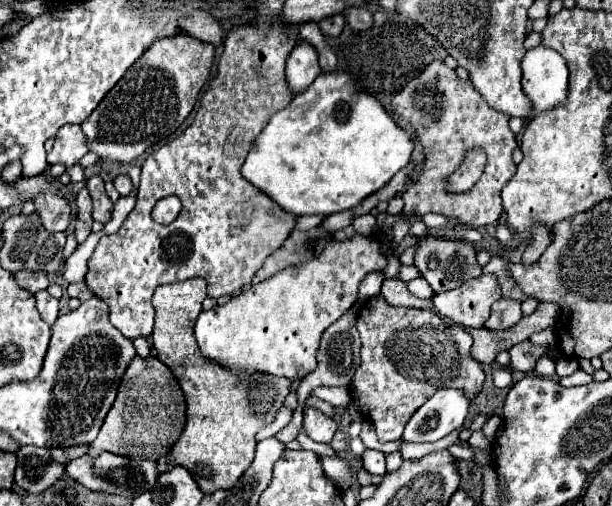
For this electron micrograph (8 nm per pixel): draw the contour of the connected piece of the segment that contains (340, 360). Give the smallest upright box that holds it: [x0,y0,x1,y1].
[276,311,360,444]

